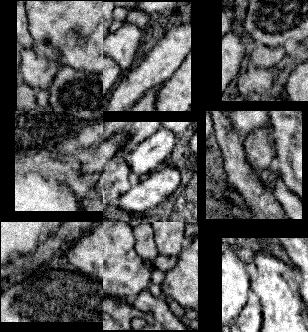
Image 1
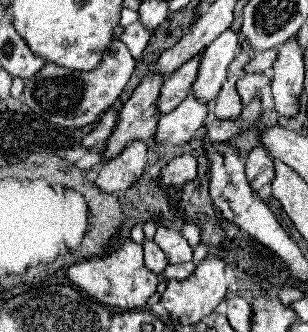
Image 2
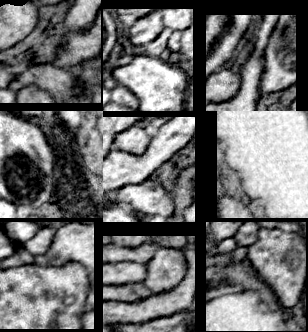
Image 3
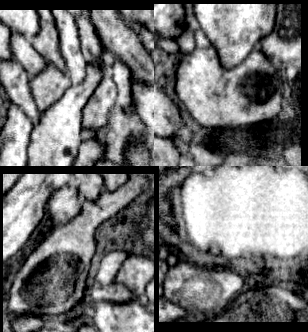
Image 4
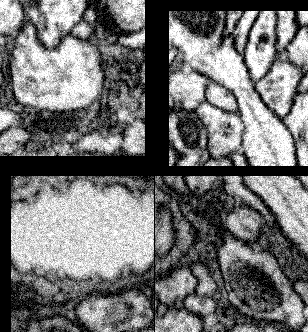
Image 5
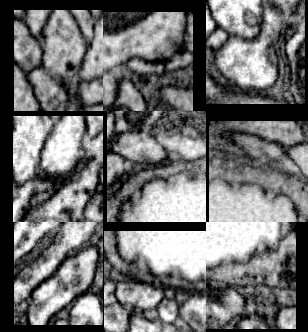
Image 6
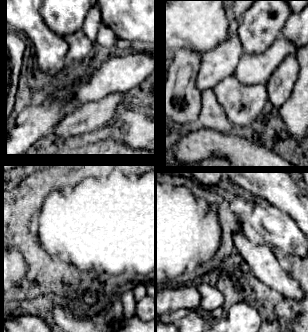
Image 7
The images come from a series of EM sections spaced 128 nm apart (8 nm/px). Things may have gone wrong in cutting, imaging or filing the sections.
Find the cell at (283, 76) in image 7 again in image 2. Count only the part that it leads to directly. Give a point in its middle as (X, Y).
(250, 84)

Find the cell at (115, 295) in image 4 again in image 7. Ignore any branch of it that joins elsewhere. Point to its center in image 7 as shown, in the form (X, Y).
(191, 328)

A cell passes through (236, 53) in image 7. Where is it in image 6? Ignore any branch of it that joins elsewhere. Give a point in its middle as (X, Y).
(103, 86)

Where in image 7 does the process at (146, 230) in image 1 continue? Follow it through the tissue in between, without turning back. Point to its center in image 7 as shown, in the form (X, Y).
(147, 309)

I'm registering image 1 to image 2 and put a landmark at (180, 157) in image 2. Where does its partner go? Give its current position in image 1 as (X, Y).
(171, 168)

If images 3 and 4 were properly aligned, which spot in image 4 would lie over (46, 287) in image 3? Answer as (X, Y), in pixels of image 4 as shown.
(218, 28)

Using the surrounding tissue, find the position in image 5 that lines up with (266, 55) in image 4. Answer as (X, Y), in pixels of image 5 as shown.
(24, 41)

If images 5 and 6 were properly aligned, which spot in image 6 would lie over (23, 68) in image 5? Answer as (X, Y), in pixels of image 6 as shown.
(266, 66)

